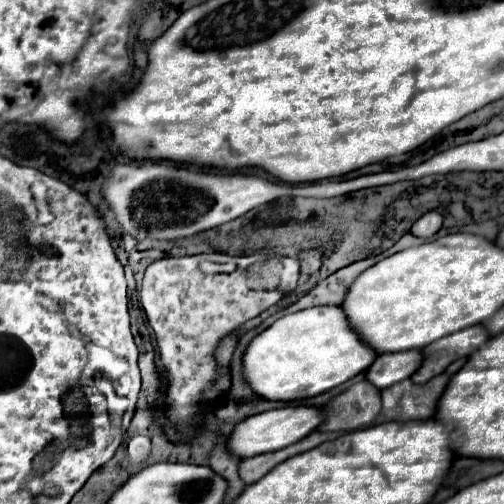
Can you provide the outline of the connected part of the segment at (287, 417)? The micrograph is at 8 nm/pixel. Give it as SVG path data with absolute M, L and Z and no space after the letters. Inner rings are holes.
M284 406L284 408L278 408L278 410L268 410L268 412L250 416L244 422L240 422L232 430L232 434L226 442L226 448L236 458L252 458L252 456L258 456L258 454L282 450L288 444L294 444L294 442L302 440L304 436L314 432L318 424L320 424L320 408Z

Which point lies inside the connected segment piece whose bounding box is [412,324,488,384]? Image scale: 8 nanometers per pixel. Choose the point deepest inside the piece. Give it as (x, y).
(435, 358)

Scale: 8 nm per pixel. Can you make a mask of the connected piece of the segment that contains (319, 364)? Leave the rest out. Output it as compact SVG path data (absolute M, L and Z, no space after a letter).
M314 306L278 318L270 328L252 338L244 356L246 384L264 400L294 402L328 392L364 372L376 354L356 338L338 306Z

